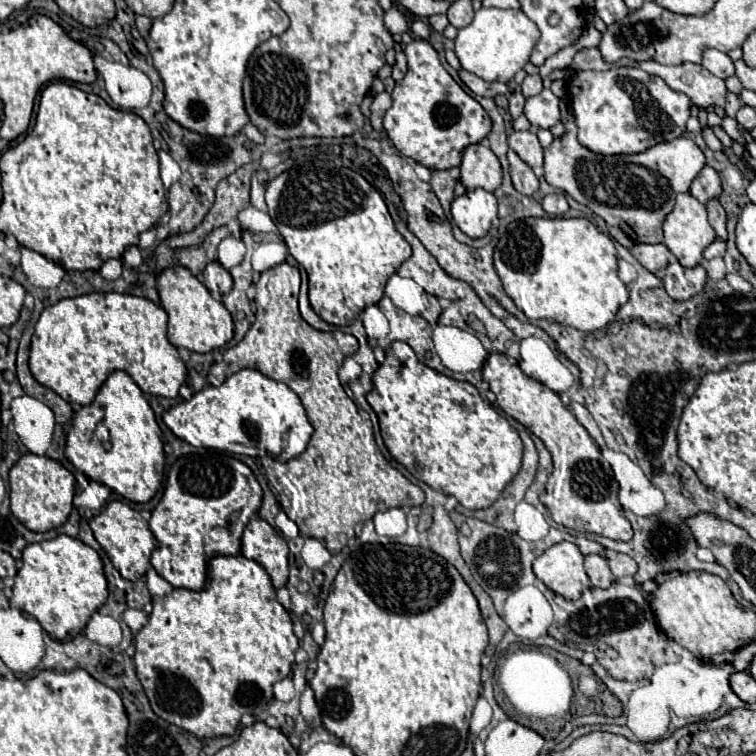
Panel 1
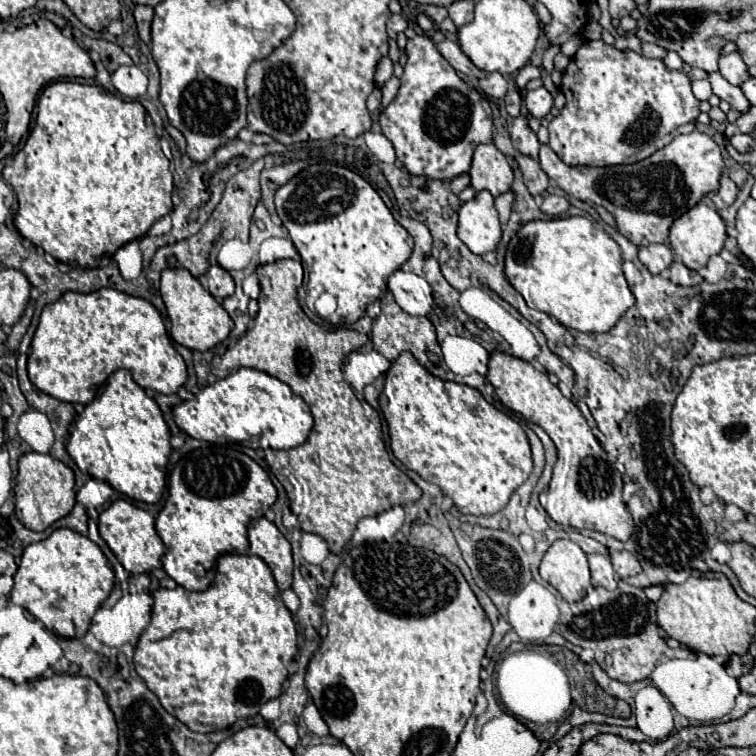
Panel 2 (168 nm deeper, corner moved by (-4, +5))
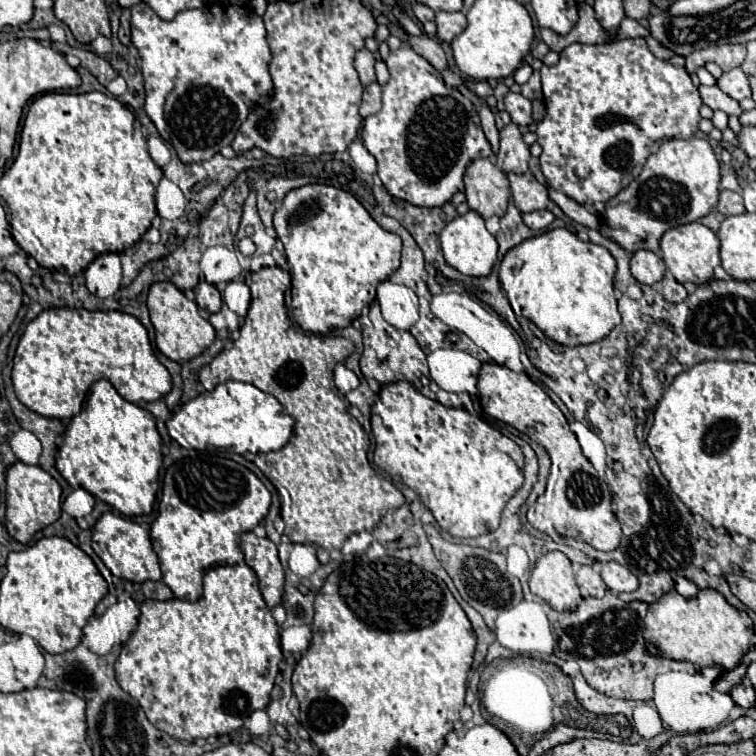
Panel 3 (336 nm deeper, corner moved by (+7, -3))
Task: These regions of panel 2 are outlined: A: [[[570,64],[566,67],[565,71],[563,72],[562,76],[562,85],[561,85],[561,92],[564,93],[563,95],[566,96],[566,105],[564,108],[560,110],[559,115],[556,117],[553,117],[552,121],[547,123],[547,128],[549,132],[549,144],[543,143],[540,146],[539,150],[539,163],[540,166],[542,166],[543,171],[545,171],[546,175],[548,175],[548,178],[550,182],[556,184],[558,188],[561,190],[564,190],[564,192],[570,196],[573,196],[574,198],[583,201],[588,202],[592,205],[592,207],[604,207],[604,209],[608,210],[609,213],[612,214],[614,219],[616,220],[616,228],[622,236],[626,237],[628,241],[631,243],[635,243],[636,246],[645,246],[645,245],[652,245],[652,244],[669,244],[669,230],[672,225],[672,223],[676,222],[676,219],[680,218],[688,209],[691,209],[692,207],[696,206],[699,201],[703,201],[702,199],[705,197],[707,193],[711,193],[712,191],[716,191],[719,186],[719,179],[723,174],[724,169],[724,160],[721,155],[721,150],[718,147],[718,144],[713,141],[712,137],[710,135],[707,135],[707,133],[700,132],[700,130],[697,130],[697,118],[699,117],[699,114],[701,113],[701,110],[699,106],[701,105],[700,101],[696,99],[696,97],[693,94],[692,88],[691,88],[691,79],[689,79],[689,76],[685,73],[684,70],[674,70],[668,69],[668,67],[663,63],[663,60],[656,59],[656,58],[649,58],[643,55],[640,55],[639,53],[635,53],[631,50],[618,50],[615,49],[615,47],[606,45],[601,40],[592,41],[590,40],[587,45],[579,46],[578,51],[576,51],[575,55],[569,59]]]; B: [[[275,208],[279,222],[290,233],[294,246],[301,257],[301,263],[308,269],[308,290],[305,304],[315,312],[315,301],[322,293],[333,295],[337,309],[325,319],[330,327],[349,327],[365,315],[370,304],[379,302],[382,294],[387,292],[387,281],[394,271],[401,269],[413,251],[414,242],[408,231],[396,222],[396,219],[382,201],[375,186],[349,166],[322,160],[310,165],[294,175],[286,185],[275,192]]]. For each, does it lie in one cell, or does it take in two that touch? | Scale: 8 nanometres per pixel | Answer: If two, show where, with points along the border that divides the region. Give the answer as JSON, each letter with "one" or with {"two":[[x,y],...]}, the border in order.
{"A":{"two":[[695,129],[678,134],[647,157],[634,162],[601,166],[569,165],[549,144]]},"B":"one"}

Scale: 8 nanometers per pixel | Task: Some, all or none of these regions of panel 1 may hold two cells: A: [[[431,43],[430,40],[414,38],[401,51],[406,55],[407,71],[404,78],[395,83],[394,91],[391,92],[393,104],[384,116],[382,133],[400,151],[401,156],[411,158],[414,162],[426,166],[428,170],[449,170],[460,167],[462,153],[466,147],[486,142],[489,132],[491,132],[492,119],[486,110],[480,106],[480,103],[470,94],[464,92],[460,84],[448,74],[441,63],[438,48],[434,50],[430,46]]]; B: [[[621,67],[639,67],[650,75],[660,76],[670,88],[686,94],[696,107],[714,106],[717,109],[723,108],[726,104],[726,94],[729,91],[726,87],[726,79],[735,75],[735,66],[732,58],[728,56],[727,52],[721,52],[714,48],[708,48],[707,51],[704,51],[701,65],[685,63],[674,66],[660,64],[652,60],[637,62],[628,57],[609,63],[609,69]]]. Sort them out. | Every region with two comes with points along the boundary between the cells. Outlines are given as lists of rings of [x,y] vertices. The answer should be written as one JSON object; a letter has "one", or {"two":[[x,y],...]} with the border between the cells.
{"A":"one","B":{"two":[[701,66],[713,73],[724,81]]}}

